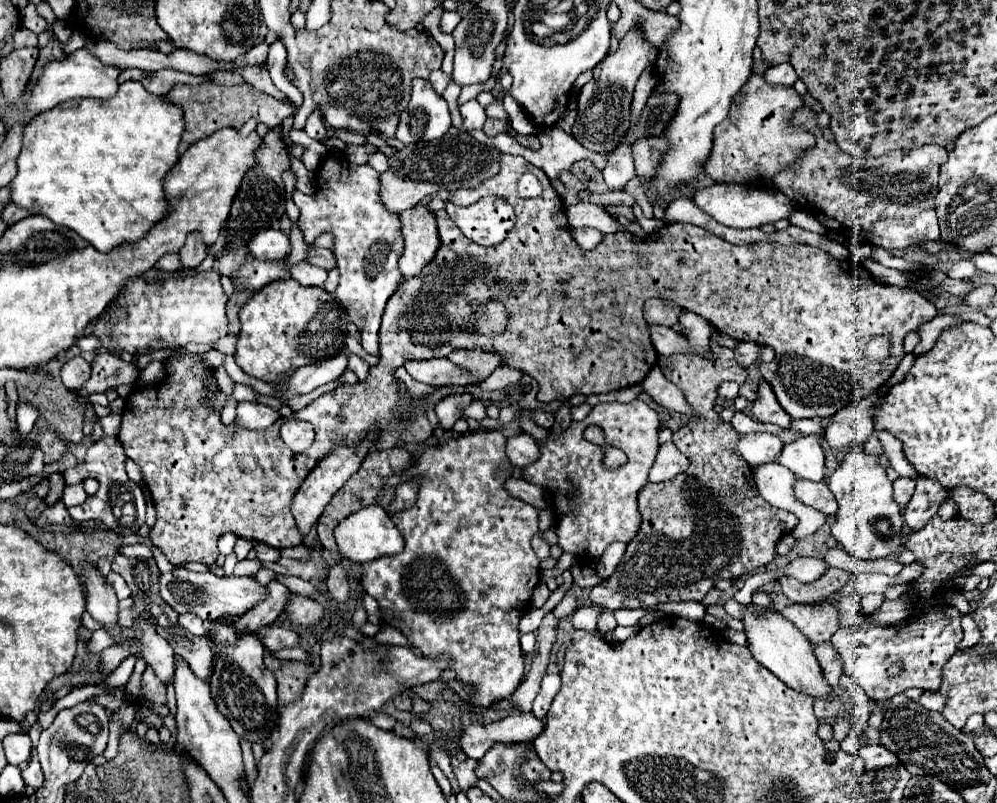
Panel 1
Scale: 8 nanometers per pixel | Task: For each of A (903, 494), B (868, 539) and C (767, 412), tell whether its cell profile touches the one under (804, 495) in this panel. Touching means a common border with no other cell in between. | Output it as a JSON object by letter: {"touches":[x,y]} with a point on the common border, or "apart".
{"A":"apart","B":{"touches":[834,499]},"C":"apart"}

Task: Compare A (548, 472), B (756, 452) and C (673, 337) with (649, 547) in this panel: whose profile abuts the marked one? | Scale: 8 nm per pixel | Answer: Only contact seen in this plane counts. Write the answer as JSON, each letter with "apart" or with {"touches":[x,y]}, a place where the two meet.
{"A":{"touches":[640,512]},"B":{"touches":[741,454]},"C":{"touches":[682,352]}}

